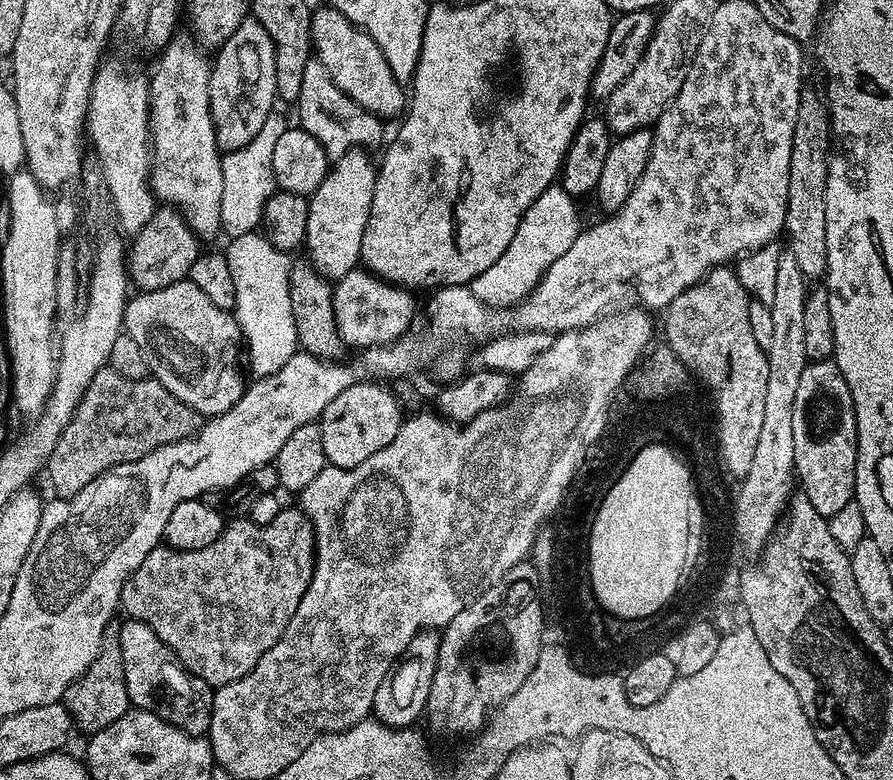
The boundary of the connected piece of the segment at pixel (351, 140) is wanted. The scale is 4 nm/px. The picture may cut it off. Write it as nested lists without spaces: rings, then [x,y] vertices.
[[[315,58],[306,62],[306,70],[302,73],[302,90],[300,97],[294,101],[294,108],[300,111],[299,127],[316,137],[325,145],[348,144],[344,146],[364,146],[360,144],[380,144],[384,140],[384,124],[375,116],[375,111],[354,102],[326,74],[326,66]]]

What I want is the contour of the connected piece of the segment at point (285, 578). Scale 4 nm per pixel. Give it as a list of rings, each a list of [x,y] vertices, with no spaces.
[[[284,506],[269,525],[256,525],[249,518],[236,520],[233,524],[231,521],[225,527],[223,534],[214,542],[210,542],[210,546],[202,546],[202,550],[180,552],[176,548],[167,546],[157,546],[154,550],[150,550],[150,554],[146,554],[142,566],[138,566],[138,570],[134,570],[124,583],[124,589],[120,595],[120,608],[123,611],[128,611],[131,619],[141,620],[152,627],[154,634],[158,634],[158,638],[162,638],[162,642],[166,642],[166,646],[170,646],[170,650],[180,659],[181,664],[189,672],[211,684],[213,689],[217,689],[221,688],[223,684],[229,684],[245,676],[250,670],[249,665],[260,660],[262,654],[266,654],[266,650],[270,650],[278,643],[290,622],[290,618],[294,618],[294,610],[298,610],[298,602],[302,602],[302,598],[310,586],[312,571],[315,568],[316,535],[312,529],[312,521],[300,511],[299,507]]]

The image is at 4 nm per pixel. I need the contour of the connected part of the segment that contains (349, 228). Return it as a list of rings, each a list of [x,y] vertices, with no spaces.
[[[348,150],[345,152],[348,153],[337,164],[335,161],[329,167],[322,186],[318,186],[318,190],[314,190],[308,197],[308,217],[306,218],[306,234],[304,235],[304,244],[306,249],[308,248],[309,256],[307,259],[321,276],[332,282],[341,280],[346,273],[351,272],[361,263],[362,234],[366,230],[366,222],[370,218],[370,206],[374,198],[374,186],[378,171],[377,165],[371,164],[360,153],[363,151]]]

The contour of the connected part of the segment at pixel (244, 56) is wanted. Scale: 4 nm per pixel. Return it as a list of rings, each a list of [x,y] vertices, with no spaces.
[[[246,18],[230,34],[230,38],[219,45],[220,52],[211,61],[212,77],[210,78],[210,114],[216,127],[216,146],[221,153],[231,153],[246,146],[262,130],[269,115],[274,112],[272,103],[277,103],[276,75],[274,74],[274,42],[270,34],[255,18]]]

